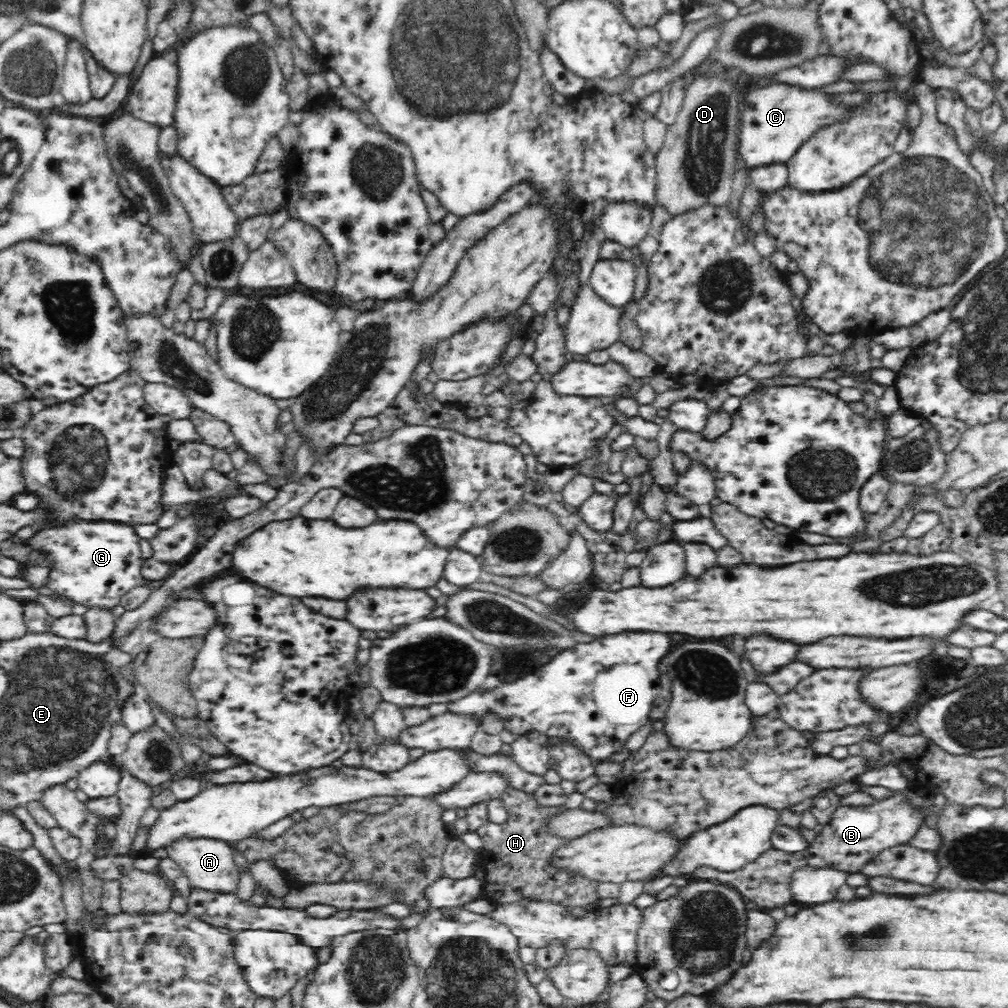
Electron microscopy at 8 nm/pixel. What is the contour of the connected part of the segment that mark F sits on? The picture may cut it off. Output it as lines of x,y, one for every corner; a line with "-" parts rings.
624,632
608,638
604,636
592,644
576,646
574,652
554,656
538,673
494,688
478,687
464,698
448,701
448,712
472,718
476,724
482,724
486,716
493,716
510,734
519,736
538,731
549,737
564,737
596,762
612,760
612,756
624,749
628,740
649,721
653,702
662,692
658,666
672,646
674,640
666,632

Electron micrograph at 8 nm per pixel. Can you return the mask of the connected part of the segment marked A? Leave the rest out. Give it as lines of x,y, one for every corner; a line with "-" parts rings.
214,839
180,840
168,847
164,854
174,859
189,880
192,889
213,892
213,894
236,893
240,884
240,871
234,862
234,852
228,842

